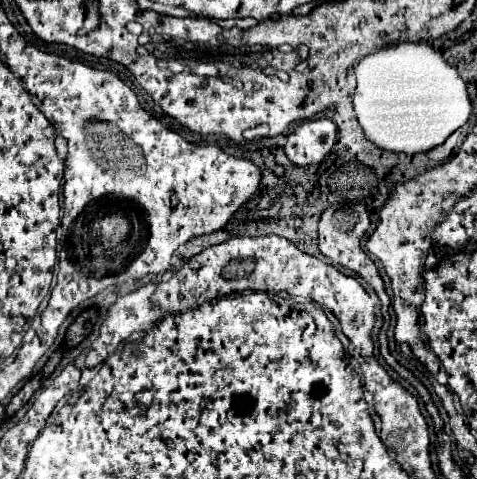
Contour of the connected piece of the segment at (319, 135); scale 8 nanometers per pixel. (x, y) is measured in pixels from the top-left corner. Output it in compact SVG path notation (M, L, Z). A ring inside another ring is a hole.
M328 118L310 120L300 124L292 134L288 134L288 142L284 146L286 156L296 166L318 164L332 150L336 142L336 124Z

